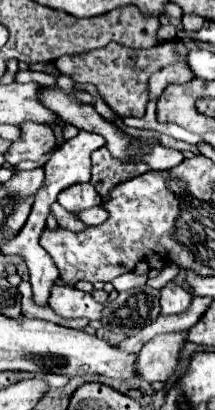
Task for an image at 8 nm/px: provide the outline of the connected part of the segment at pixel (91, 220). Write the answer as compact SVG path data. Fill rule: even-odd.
M95 206L95 208L89 208L89 210L85 210L85 214L81 214L81 212L77 212L77 216L79 216L79 220L83 222L83 224L101 224L105 218L107 218L107 212L103 212L103 208L99 208L99 206Z

